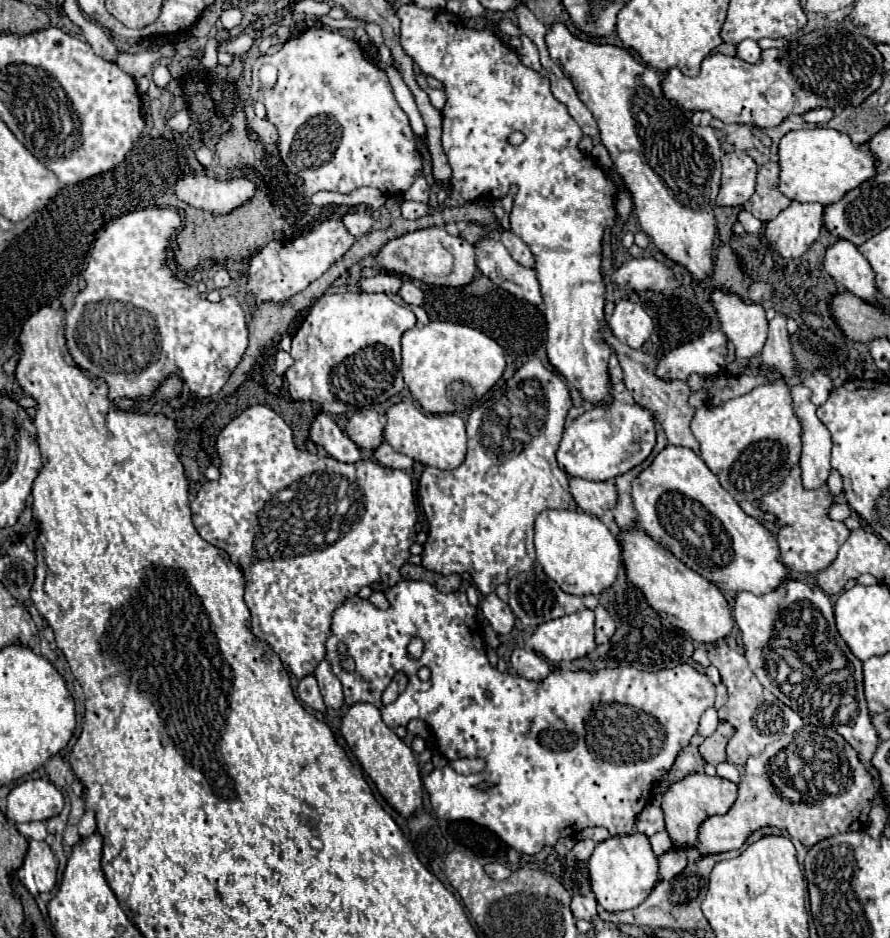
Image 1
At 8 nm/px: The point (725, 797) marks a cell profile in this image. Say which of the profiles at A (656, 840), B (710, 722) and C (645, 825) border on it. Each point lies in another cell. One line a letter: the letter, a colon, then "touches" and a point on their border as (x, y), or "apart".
A: touches (672, 843)
B: apart
C: touches (663, 817)

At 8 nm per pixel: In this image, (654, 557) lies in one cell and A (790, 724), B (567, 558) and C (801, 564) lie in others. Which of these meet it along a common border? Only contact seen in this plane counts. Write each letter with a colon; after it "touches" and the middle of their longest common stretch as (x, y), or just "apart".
A: touches (716, 642)
B: touches (621, 548)
C: apart

